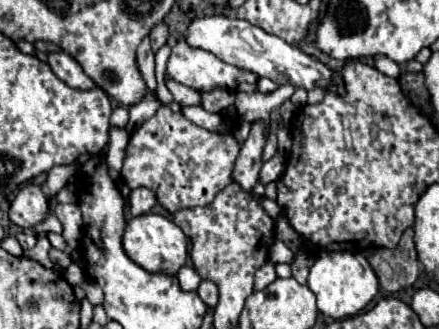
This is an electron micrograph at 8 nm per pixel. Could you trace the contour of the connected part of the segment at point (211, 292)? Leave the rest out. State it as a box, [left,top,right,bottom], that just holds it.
[198,279,218,307]

